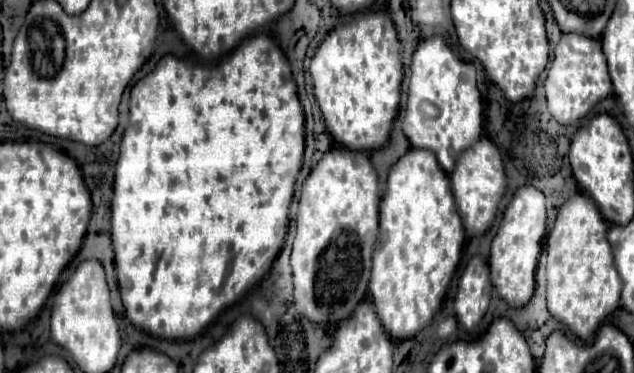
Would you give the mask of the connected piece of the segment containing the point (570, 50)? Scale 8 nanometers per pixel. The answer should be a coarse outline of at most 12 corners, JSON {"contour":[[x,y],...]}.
{"contour":[[564,34],[544,88],[566,126],[610,96],[600,40]]}

